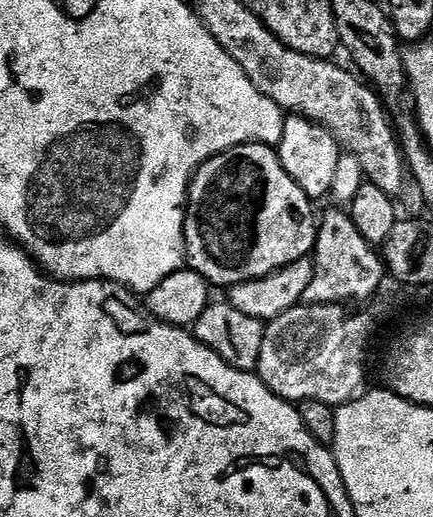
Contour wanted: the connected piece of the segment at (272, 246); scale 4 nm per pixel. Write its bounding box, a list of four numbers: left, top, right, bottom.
[184,143,319,289]

